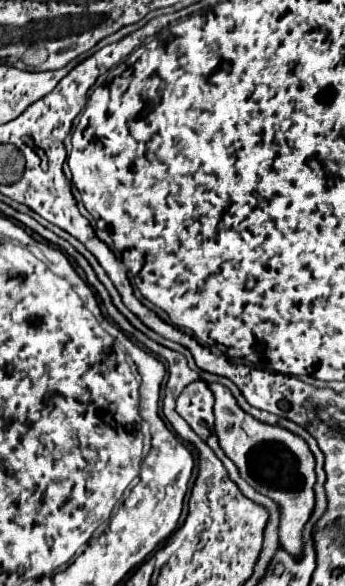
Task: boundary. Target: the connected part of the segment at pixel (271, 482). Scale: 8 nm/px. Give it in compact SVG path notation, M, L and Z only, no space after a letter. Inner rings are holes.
M209 384L209 386L215 398L213 410L217 421L219 446L225 450L225 454L231 460L235 460L235 466L239 468L241 478L247 480L257 492L263 492L265 496L269 496L279 506L279 512L281 512L279 542L287 552L297 556L301 552L301 530L315 504L315 494L313 494L315 458L309 446L305 444L303 438L291 434L289 430L263 424L253 416L249 416L239 407L225 386L221 384ZM267 438L269 438L269 444L267 444Z

